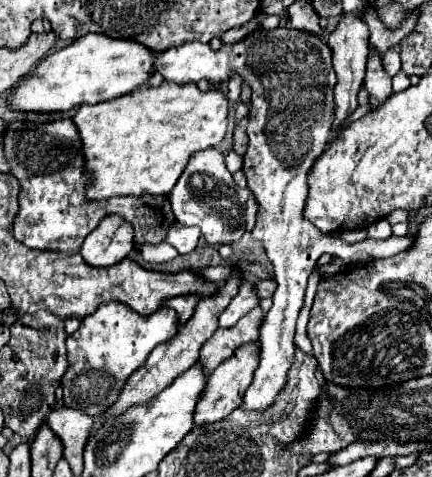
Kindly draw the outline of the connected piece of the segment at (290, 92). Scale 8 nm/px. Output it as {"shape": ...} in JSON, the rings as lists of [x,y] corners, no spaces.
{"shape":[[[277,27],[273,31],[257,31],[237,41],[235,45],[223,45],[221,51],[213,51],[209,45],[199,41],[189,41],[157,53],[155,57],[155,71],[159,71],[165,81],[173,83],[197,83],[201,79],[221,83],[229,79],[231,69],[239,71],[243,81],[253,89],[253,117],[247,125],[249,147],[243,157],[243,173],[259,203],[257,225],[251,235],[267,249],[267,257],[273,263],[277,281],[273,307],[265,315],[265,321],[259,329],[261,361],[253,383],[245,391],[241,407],[247,411],[267,411],[287,383],[287,371],[295,357],[295,323],[303,307],[307,279],[317,259],[323,253],[331,253],[343,259],[347,265],[371,263],[375,259],[405,251],[411,247],[413,237],[393,235],[383,241],[365,239],[361,243],[349,245],[343,239],[321,233],[313,227],[311,221],[303,217],[303,207],[309,193],[307,173],[329,141],[335,107],[335,71],[331,65],[331,49],[323,39],[307,35],[305,31]]]}

